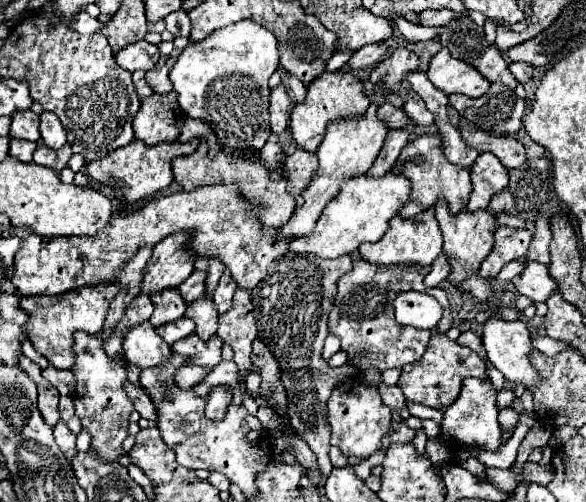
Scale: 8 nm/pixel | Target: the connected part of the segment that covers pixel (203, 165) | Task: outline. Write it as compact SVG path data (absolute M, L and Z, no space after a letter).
M201 140L199 148L189 154L189 156L181 156L181 158L173 158L173 176L175 182L185 190L197 190L199 186L213 186L213 184L238 184L240 191L245 199L254 206L258 213L257 218L261 222L261 230L265 230L265 234L269 232L277 232L293 214L295 210L295 200L293 196L287 192L287 184L285 180L281 182L271 182L269 174L265 170L265 166L259 162L259 158L233 158L227 150L223 150L215 160L207 158L207 144L205 140Z

